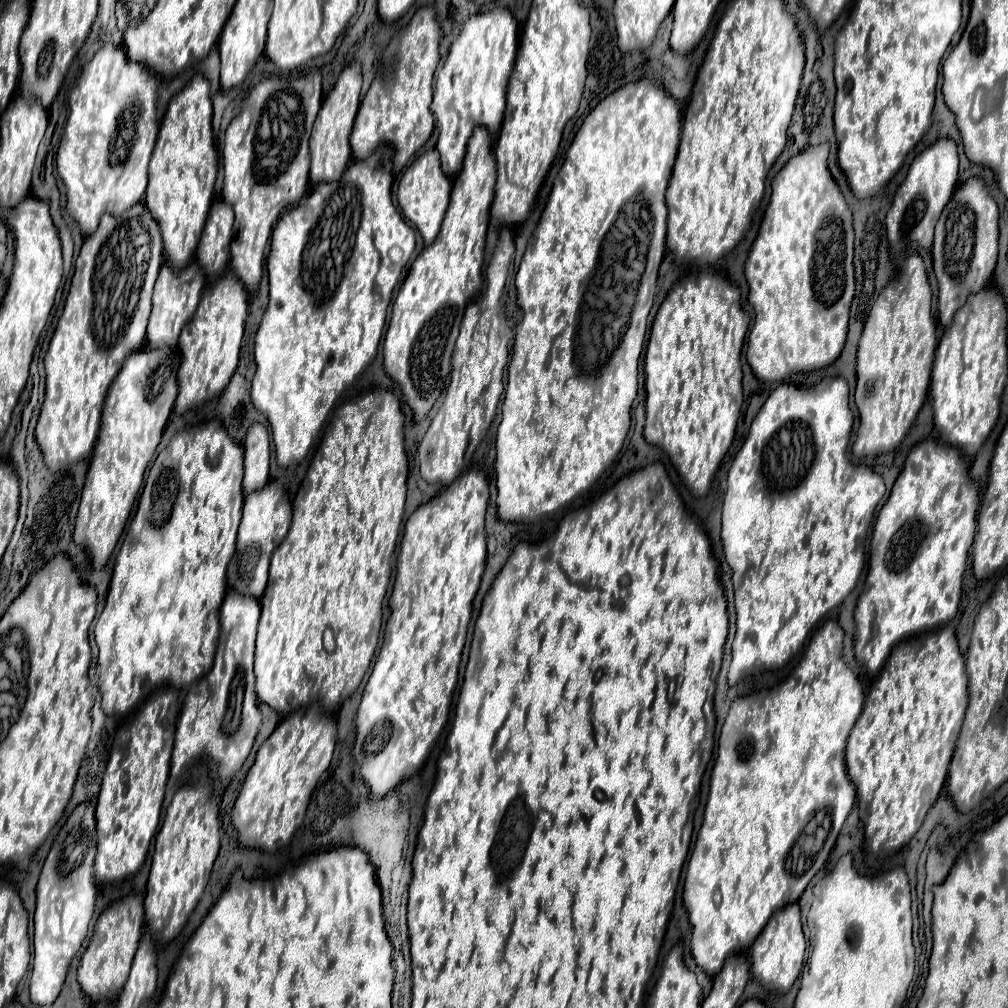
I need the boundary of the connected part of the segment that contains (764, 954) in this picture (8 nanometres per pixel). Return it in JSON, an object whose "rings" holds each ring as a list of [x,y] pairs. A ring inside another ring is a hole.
{"rings":[[[789,904],[777,912],[773,912],[771,920],[763,928],[761,936],[751,946],[751,974],[767,988],[777,992],[787,992],[797,980],[805,958],[805,938],[799,920],[799,906]]]}

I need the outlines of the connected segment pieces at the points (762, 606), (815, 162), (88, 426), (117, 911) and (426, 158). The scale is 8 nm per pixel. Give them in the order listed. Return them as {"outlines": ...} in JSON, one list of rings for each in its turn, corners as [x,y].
{"outlines":[[[[825,378],[811,388],[781,384],[755,416],[729,468],[721,536],[727,564],[733,570],[737,608],[737,634],[729,666],[731,686],[756,668],[769,670],[787,664],[803,648],[817,622],[831,608],[839,606],[859,580],[867,532],[875,506],[885,494],[885,484],[871,468],[851,464],[847,456],[851,430],[849,386],[843,378]]],[[[827,144],[809,146],[795,154],[773,178],[769,206],[745,262],[749,304],[755,308],[755,324],[749,332],[747,344],[747,362],[753,374],[763,382],[781,382],[791,372],[821,370],[833,364],[847,338],[849,308],[855,294],[853,226],[851,210],[827,170],[827,156]]],[[[103,214],[97,232],[85,238],[75,262],[75,274],[57,322],[49,352],[45,356],[45,402],[37,422],[37,444],[47,464],[73,464],[91,456],[101,422],[101,408],[109,384],[121,370],[123,360],[145,342],[147,318],[151,312],[151,292],[163,262],[159,224],[153,216],[111,216]]],[[[131,894],[127,898],[113,902],[99,916],[99,920],[95,924],[93,940],[91,940],[89,948],[85,950],[85,954],[81,956],[81,964],[77,970],[77,980],[81,984],[81,990],[93,1002],[115,998],[121,992],[121,988],[129,976],[129,968],[131,968],[135,950],[137,950],[137,944],[141,938],[141,926],[143,926],[143,896],[141,894],[137,894],[137,896]]],[[[427,150],[421,156],[417,156],[409,168],[405,170],[401,182],[399,182],[399,192],[397,192],[397,202],[401,206],[403,218],[421,232],[425,244],[431,244],[435,236],[439,234],[447,204],[449,204],[449,192],[451,192],[451,180],[443,174],[441,162],[439,162],[439,152],[437,150]]]]}

